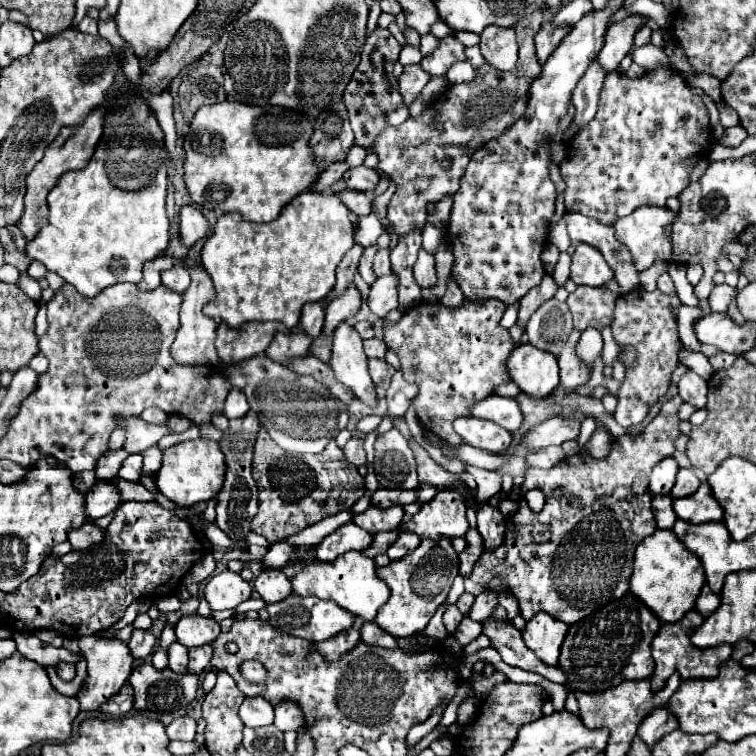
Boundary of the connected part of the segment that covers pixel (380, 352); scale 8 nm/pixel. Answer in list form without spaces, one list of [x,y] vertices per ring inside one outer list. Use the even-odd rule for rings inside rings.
[[[366,339],[364,341],[364,351],[366,351],[366,355],[368,355],[368,359],[370,357],[378,357],[378,359],[384,359],[384,355],[386,355],[386,345],[384,345],[384,341],[380,341],[380,339]]]

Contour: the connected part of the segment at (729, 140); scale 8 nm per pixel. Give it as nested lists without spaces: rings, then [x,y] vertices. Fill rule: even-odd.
[[[736,125],[736,127],[730,127],[724,131],[724,139],[720,143],[728,145],[728,147],[738,147],[746,137],[748,137],[746,129],[742,129],[742,125]]]

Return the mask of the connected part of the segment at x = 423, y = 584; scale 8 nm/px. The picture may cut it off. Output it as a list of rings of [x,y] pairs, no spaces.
[[[422,539],[414,553],[400,561],[392,561],[386,567],[380,567],[376,573],[388,585],[390,599],[380,607],[374,623],[380,629],[386,629],[386,633],[392,637],[412,637],[426,629],[436,609],[446,601],[452,581],[458,575],[458,553],[452,549],[450,539],[442,539],[438,543]]]

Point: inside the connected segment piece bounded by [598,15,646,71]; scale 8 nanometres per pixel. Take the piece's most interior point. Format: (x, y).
(620, 36)

